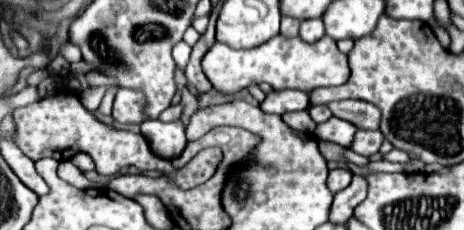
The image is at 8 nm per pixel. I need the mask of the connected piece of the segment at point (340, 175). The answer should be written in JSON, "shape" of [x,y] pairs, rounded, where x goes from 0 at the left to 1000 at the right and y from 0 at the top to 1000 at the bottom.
{"shape":[[[724,730],[724,739],[716,739],[716,748],[707,757],[707,817],[711,817],[716,843],[724,843],[724,835],[741,826],[741,817],[754,800],[754,783],[759,783],[754,739],[746,739],[746,730]]]}

